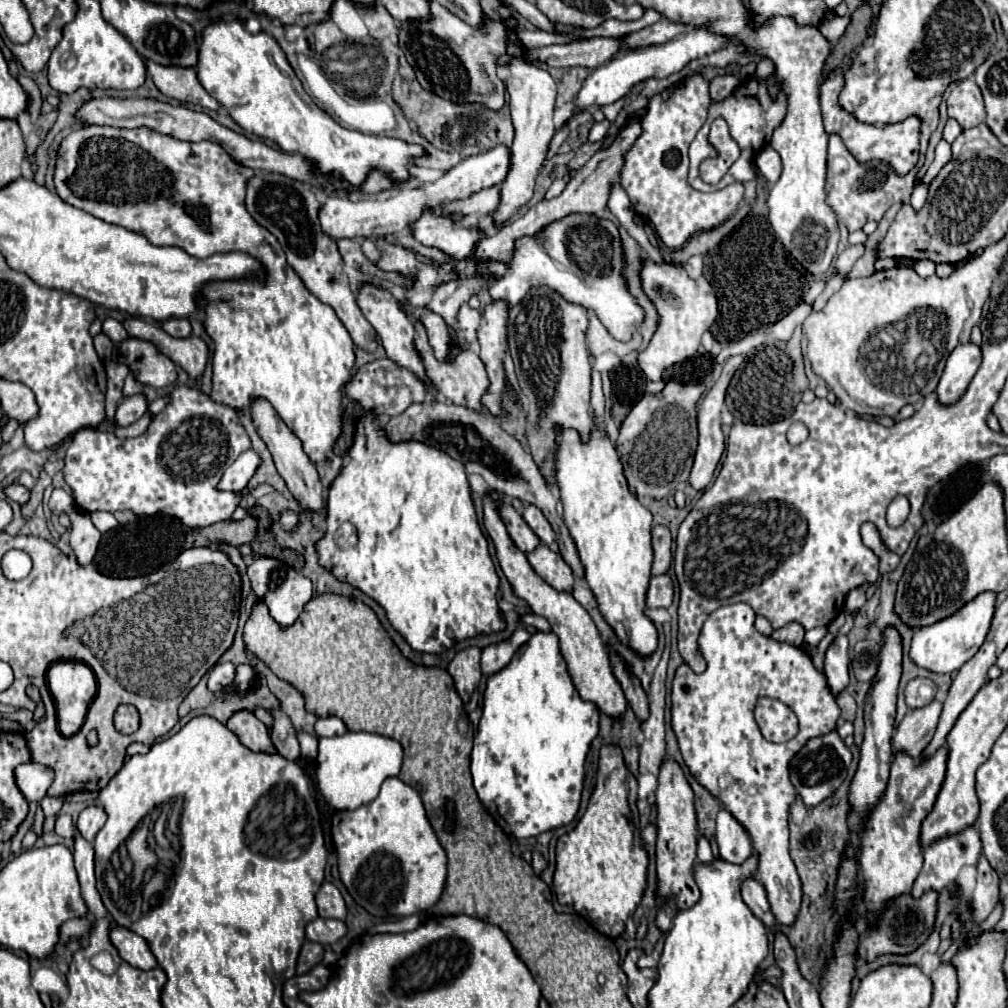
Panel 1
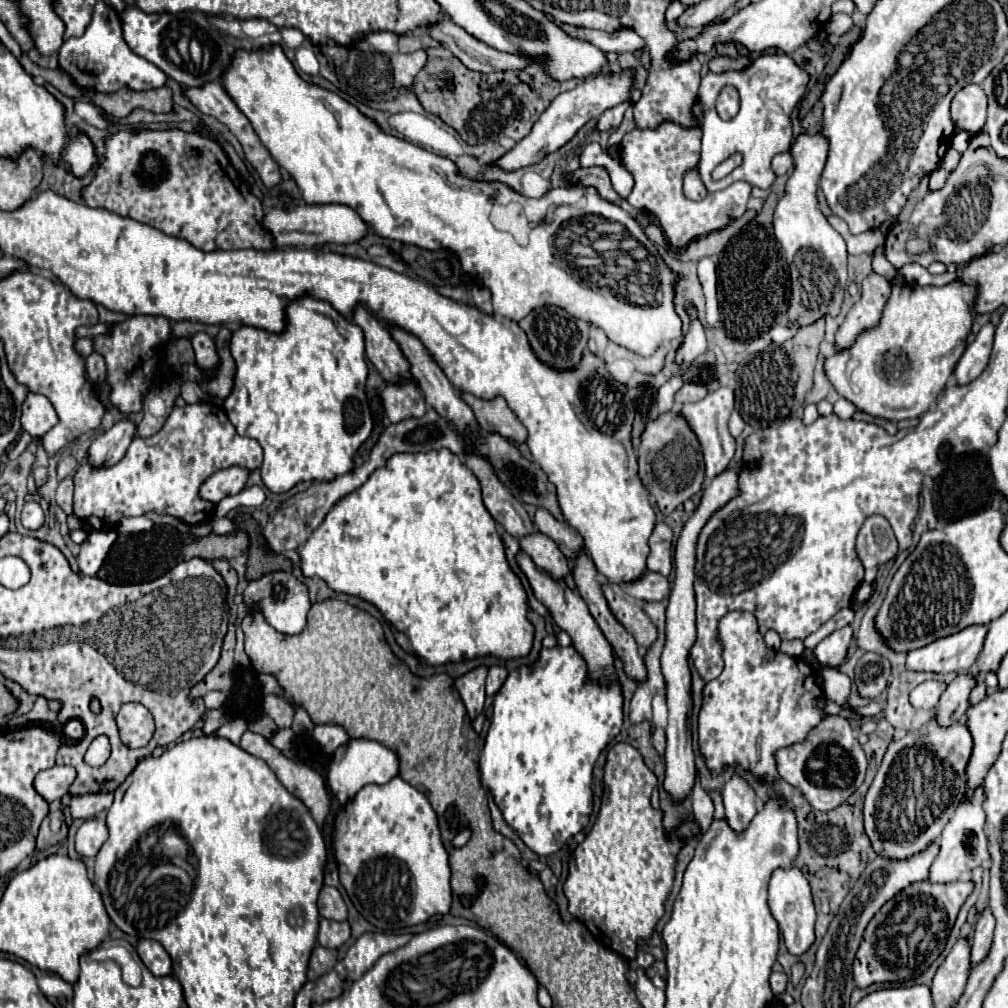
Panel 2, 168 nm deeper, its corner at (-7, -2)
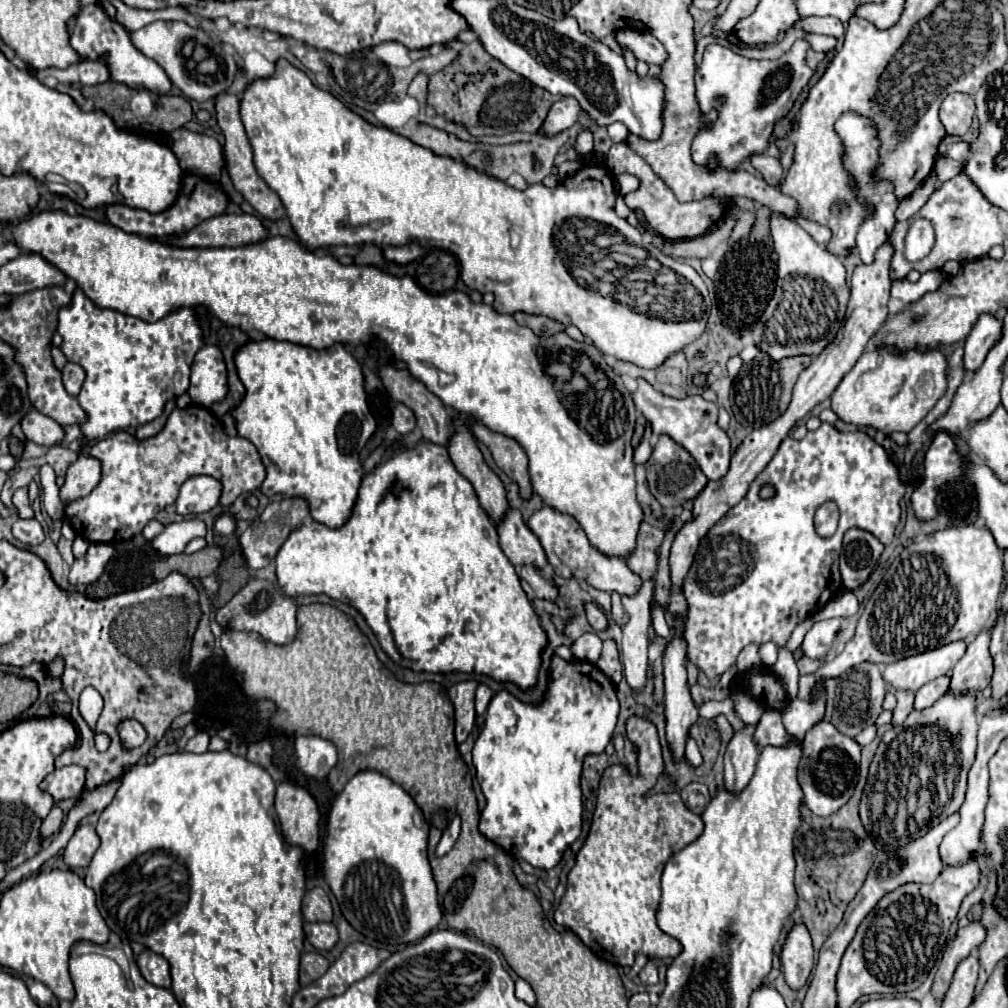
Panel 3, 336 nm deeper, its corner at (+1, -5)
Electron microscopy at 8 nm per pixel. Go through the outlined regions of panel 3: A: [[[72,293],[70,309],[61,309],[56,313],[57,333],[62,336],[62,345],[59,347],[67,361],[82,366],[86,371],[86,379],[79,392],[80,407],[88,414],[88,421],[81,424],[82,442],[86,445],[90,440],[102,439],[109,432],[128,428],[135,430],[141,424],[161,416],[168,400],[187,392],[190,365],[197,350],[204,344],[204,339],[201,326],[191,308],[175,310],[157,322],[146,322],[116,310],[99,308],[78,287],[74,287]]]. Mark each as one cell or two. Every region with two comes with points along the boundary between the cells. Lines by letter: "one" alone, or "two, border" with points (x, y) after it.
A: one

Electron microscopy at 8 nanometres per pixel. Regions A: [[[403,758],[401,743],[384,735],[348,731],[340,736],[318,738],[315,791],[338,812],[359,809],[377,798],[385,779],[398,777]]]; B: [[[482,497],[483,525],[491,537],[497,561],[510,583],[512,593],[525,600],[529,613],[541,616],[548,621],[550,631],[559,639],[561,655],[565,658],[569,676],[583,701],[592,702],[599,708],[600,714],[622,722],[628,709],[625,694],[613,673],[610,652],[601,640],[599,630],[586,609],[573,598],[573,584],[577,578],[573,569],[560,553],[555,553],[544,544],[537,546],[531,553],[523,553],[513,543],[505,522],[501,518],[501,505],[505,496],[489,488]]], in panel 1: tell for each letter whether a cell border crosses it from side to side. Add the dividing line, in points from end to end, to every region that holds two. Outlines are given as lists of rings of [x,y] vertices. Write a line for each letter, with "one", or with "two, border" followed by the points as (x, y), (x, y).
A: one
B: two, border (527, 554), (528, 563), (545, 581), (557, 590), (571, 593)

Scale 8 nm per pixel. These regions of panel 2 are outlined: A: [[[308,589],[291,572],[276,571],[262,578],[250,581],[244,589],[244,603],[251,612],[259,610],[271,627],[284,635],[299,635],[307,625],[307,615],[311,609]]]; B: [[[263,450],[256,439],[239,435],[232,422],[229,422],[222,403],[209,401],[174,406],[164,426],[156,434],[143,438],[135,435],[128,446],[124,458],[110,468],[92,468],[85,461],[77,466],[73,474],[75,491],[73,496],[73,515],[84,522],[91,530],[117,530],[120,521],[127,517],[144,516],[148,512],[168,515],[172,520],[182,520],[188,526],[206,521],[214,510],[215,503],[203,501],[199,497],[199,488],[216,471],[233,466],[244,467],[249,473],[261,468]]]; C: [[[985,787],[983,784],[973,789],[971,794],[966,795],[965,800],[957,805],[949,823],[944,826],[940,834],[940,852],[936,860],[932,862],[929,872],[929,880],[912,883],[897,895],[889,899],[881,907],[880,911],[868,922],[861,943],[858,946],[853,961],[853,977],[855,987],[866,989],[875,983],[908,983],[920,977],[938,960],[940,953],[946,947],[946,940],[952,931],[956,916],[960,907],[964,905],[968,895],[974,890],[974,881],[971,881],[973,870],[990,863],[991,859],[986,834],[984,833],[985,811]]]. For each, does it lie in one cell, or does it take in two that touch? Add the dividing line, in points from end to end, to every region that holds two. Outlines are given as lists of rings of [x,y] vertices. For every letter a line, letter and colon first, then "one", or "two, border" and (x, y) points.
A: one
B: one
C: two, border (969, 879), (952, 880), (950, 882), (933, 882), (929, 880)

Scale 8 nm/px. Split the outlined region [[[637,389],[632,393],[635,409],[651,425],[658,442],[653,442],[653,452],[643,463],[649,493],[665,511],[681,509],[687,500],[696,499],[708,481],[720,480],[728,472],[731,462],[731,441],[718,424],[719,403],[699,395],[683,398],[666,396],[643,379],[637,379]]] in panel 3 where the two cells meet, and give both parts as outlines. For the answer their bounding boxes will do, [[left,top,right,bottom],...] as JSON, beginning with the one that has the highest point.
[[632,379,731,481],[643,434,708,511]]

